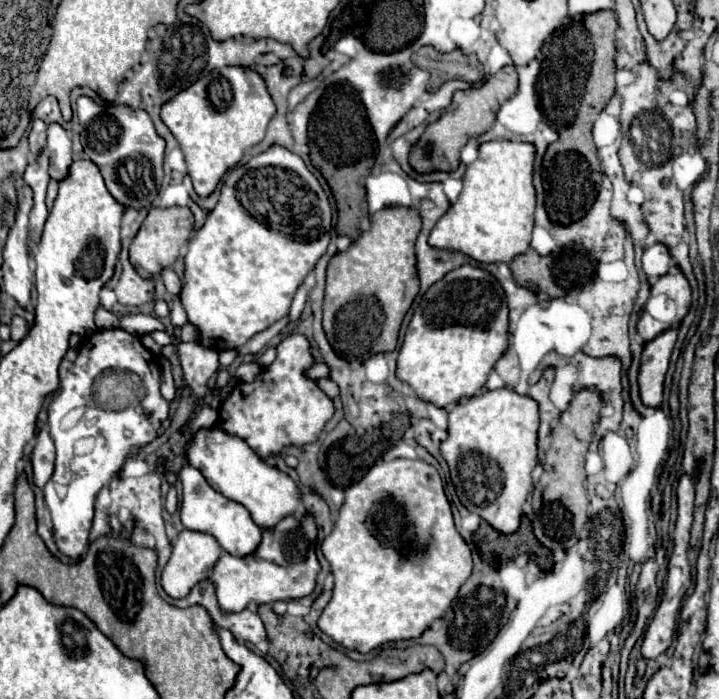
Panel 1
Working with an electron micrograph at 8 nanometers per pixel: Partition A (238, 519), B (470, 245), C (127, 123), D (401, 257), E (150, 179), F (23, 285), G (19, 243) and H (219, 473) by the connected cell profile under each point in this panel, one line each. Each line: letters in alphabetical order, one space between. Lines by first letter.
A
B
C E
D
F G
H

